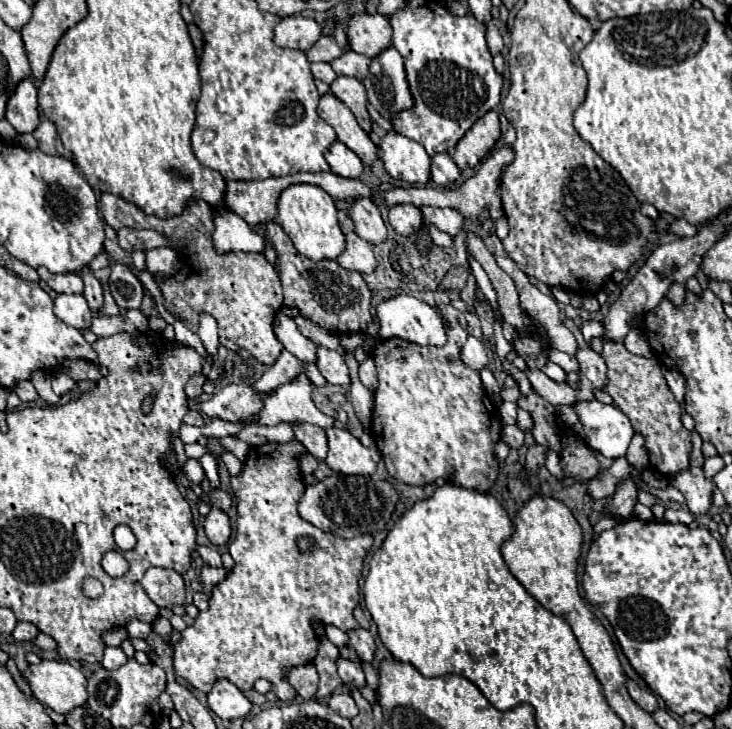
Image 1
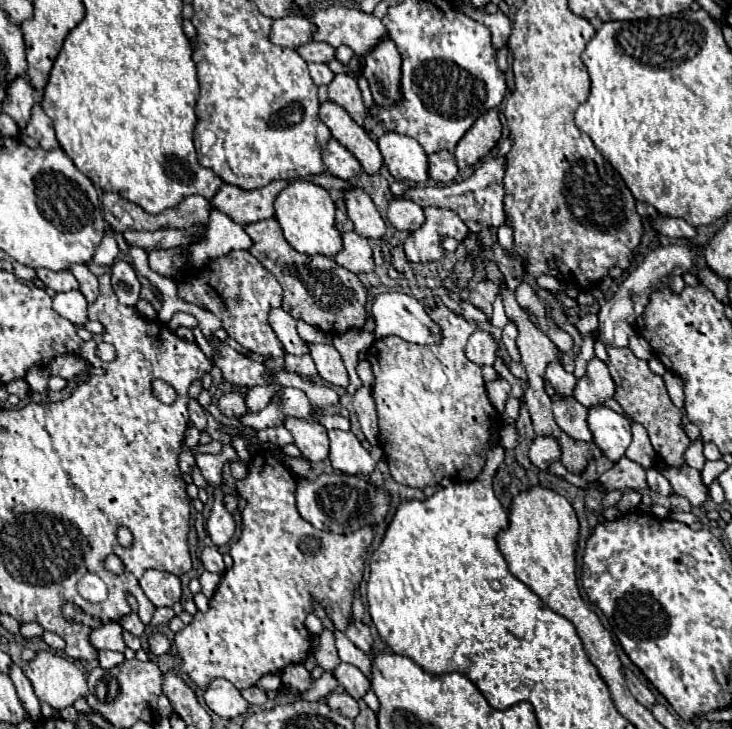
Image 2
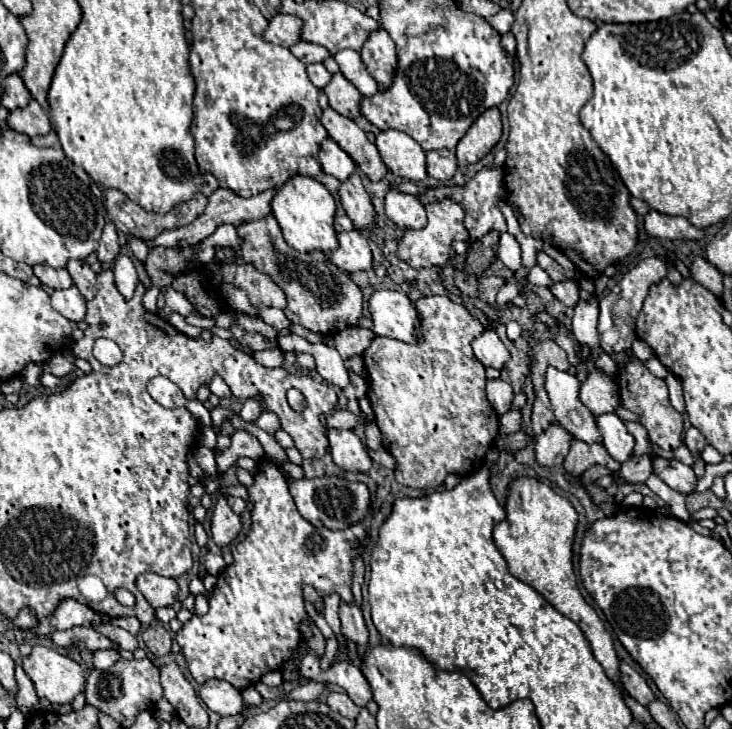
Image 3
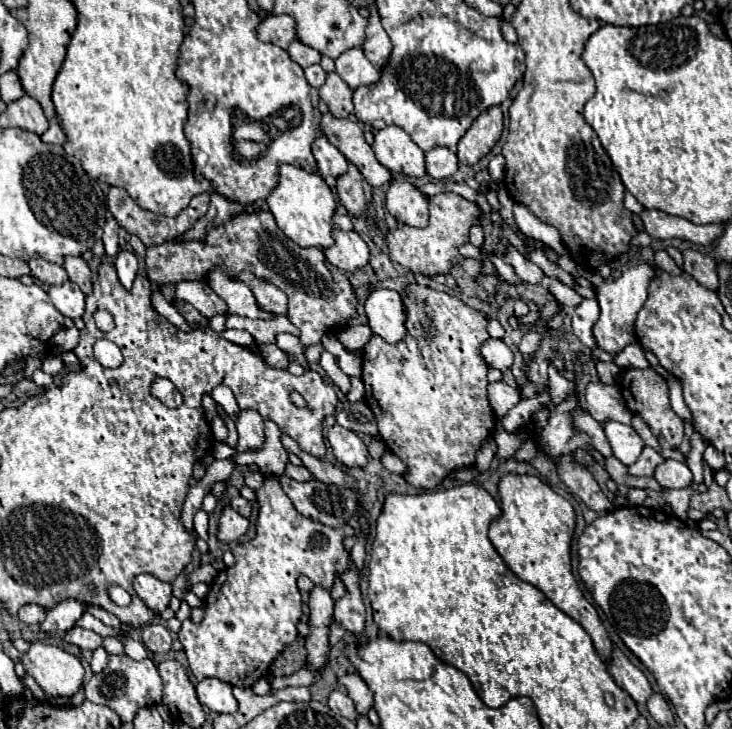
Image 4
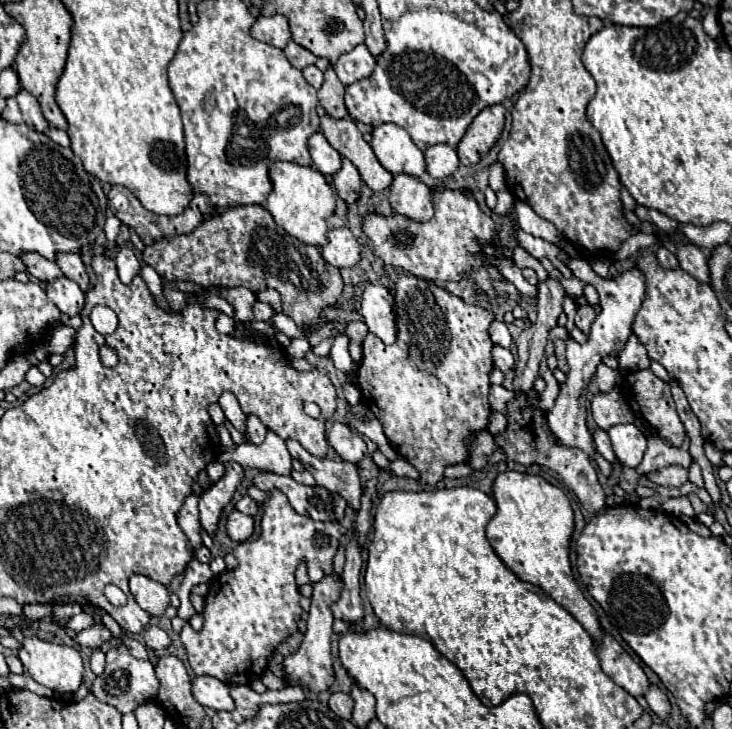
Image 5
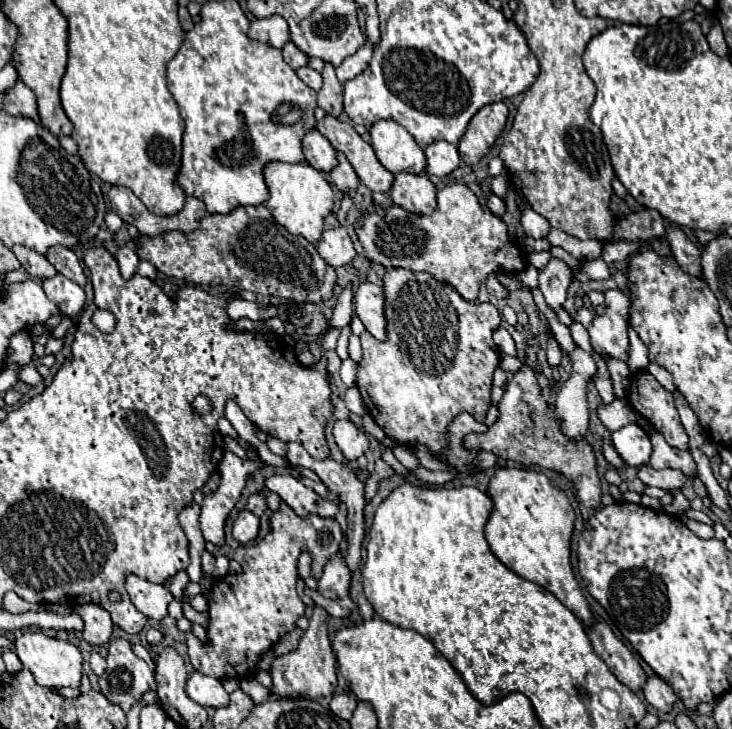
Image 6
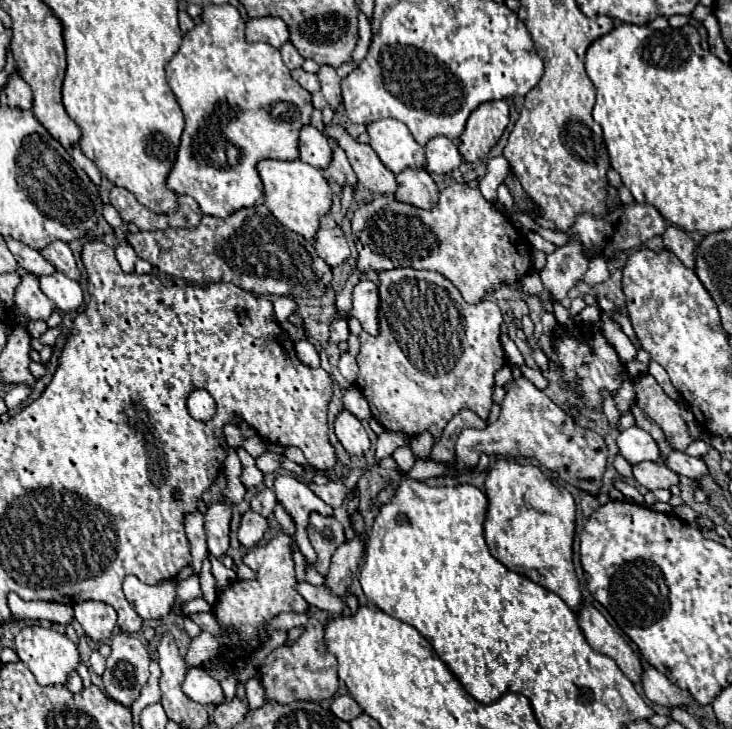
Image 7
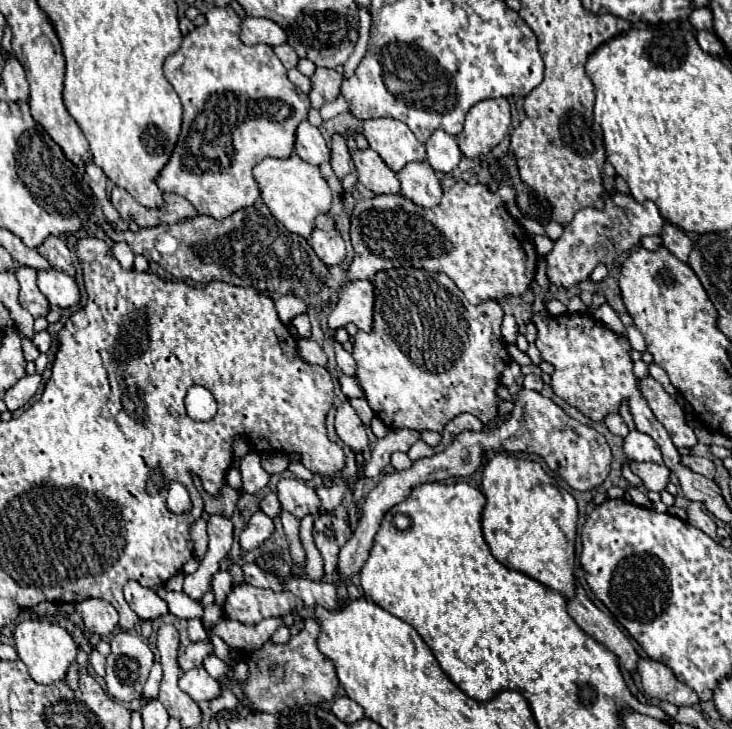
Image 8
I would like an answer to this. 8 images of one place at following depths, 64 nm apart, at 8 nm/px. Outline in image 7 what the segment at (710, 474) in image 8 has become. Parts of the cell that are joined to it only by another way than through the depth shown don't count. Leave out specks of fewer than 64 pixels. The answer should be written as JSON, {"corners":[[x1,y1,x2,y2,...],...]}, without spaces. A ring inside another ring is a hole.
{"corners":[[672,450,670,456,668,456,668,464,666,464,670,470,674,470,676,474,680,476,686,476,686,478,704,478,708,476,708,466,702,458,692,458,684,452,678,452,678,450]]}

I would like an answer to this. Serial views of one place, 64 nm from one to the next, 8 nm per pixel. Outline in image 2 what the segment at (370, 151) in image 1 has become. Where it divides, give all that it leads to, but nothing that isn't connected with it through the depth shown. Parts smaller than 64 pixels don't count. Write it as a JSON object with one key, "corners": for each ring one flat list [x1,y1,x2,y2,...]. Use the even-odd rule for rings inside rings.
{"corners":[[330,100,320,106,320,120,330,128,332,138,336,138,348,152,356,156,362,170,366,174,378,174,382,168,382,154,374,140,366,134,364,128,360,128,348,112,344,112,340,106,332,104]]}

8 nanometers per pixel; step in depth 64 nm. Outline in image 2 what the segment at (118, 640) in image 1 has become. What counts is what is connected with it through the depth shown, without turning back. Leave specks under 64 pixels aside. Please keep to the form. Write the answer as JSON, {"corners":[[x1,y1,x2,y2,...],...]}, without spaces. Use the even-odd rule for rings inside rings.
{"corners":[[116,622,104,624,98,630,90,632,90,644,96,650,116,650,116,652,124,652,126,644,122,642,122,628]]}

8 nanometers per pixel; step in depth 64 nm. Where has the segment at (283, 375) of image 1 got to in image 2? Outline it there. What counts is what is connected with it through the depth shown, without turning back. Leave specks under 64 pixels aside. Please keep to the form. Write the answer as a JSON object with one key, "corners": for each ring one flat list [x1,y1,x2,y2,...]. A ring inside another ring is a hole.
{"corners":[[286,354,286,370,294,372,294,374,300,374,304,378,316,378,318,376,314,360,312,360,310,354,304,354,304,356],[272,384,268,388,260,386,260,388,252,388,248,394,246,394,246,408,248,408,248,414,254,414,254,412,260,412,262,408,268,406,270,398,272,398,272,392,276,388,272,388]]}

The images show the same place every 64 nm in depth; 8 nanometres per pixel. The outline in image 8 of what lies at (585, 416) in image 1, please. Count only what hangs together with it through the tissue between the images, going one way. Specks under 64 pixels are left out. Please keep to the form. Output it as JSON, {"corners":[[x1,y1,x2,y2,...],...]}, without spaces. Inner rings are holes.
{"corners":[[638,430,630,432,630,434,624,438,624,454,626,454,630,460,636,460,636,462,664,464,662,452,660,452,658,444,656,444,648,434,642,434,642,432,638,432]]}

